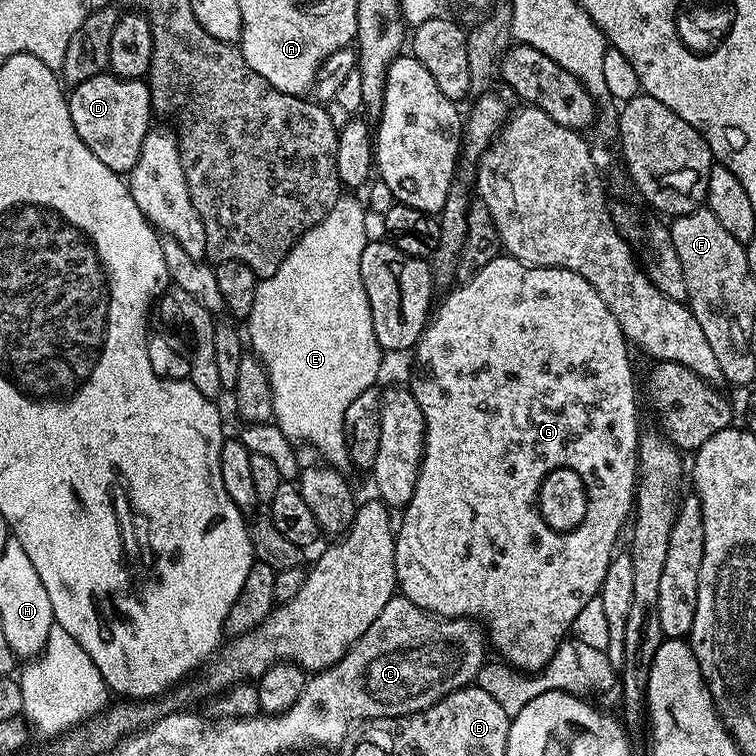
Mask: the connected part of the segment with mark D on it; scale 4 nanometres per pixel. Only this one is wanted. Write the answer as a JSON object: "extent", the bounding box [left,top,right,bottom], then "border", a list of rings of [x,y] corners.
{"extent":[67,71,153,173],"border":[[[111,71],[99,72],[94,78],[86,78],[86,82],[75,85],[67,93],[67,98],[74,130],[78,130],[78,138],[86,142],[94,158],[110,166],[110,170],[131,173],[140,157],[142,142],[153,123],[152,93],[147,83],[143,79],[124,80],[112,75]]]}

